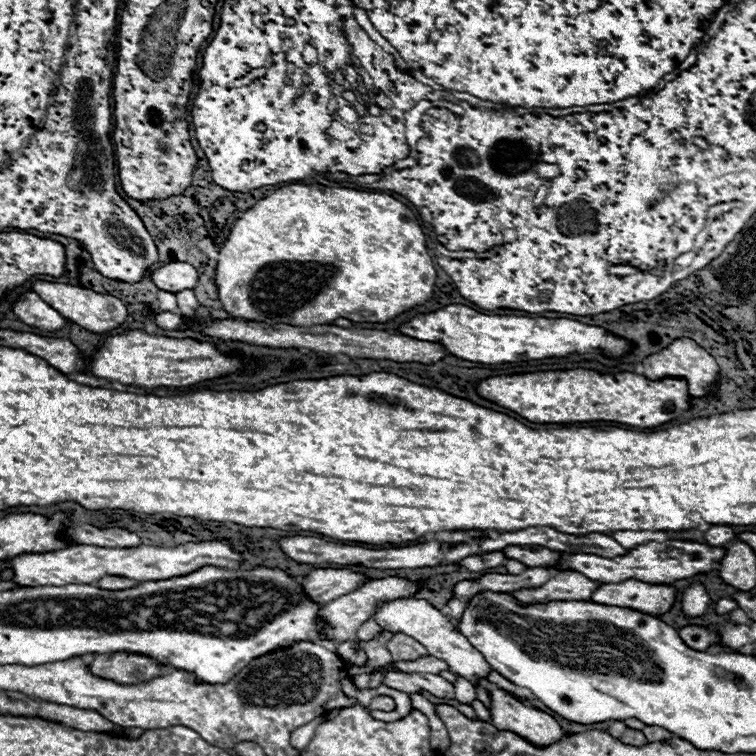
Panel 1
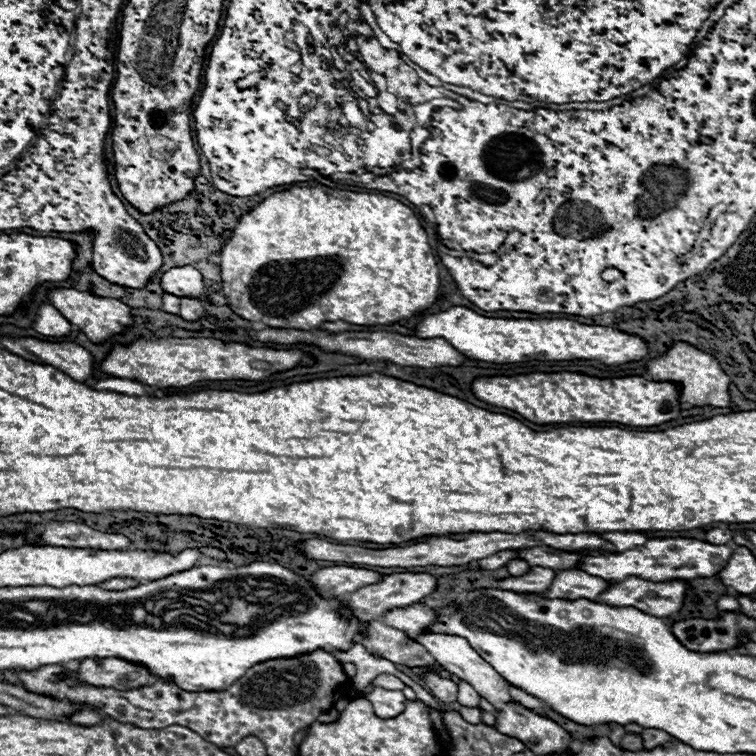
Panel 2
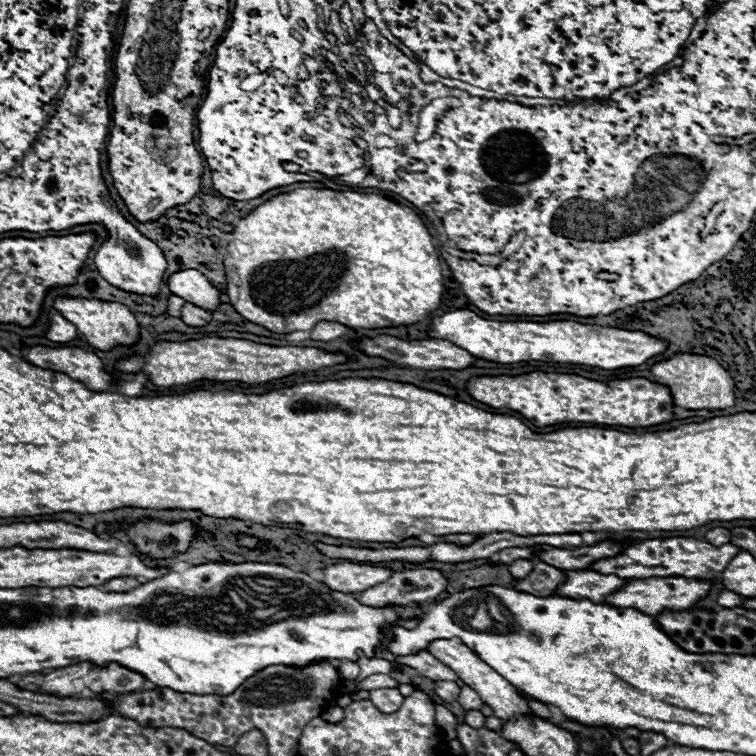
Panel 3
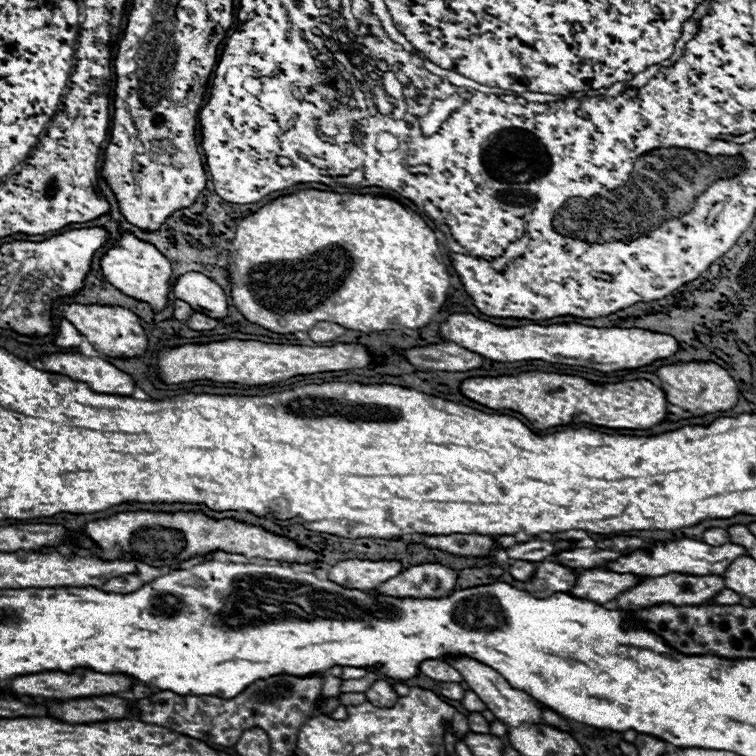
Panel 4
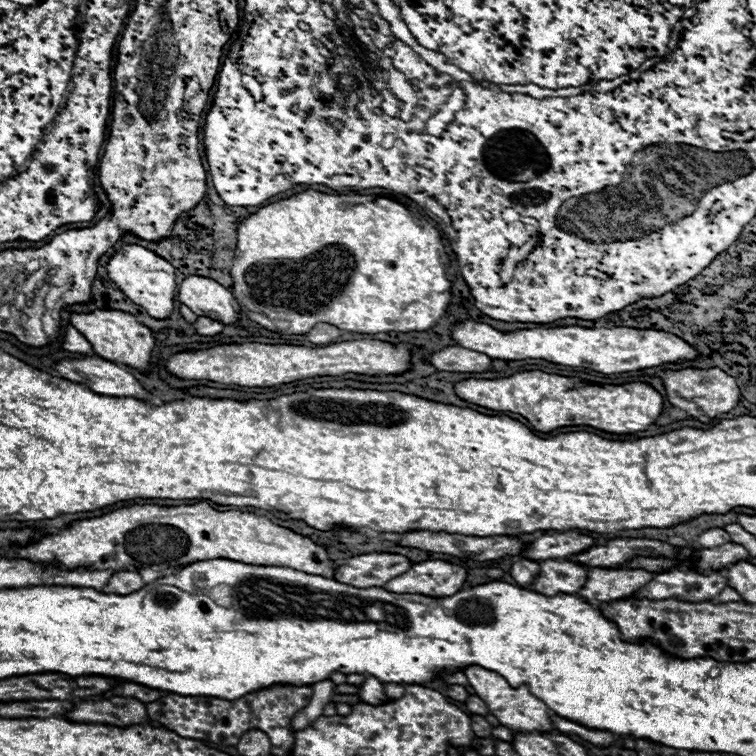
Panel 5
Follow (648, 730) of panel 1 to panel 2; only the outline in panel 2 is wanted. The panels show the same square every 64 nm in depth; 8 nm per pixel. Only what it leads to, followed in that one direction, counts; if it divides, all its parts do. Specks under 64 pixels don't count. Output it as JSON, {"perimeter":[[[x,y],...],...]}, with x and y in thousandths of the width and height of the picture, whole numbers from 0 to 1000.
{"perimeter":[[[852,963],[849,966],[849,976],[852,976],[852,989],[865,989],[865,987],[873,987],[873,984],[881,984],[889,979],[889,974],[878,966],[868,966],[868,963]]]}

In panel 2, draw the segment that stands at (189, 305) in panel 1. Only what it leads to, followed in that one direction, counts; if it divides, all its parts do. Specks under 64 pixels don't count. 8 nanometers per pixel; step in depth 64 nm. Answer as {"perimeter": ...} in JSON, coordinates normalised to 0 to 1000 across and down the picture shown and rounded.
{"perimeter":[[[241,392],[241,394],[238,394],[238,418],[241,418],[243,423],[262,423],[265,418],[270,418],[267,399],[265,399],[262,394]]]}

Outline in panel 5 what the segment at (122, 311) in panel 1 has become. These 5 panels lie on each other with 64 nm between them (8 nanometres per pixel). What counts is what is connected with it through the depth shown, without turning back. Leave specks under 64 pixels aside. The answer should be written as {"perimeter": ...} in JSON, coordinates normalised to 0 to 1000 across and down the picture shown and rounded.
{"perimeter":[[[122,410],[122,413],[93,413],[93,429],[101,431],[101,437],[106,437],[106,442],[111,442],[111,447],[122,455],[122,460],[127,463],[130,471],[146,476],[146,479],[156,479],[156,481],[169,481],[185,489],[196,487],[198,479],[198,468],[204,460],[204,444],[201,437],[193,434],[190,429],[185,429],[175,415],[167,415],[161,410]]]}

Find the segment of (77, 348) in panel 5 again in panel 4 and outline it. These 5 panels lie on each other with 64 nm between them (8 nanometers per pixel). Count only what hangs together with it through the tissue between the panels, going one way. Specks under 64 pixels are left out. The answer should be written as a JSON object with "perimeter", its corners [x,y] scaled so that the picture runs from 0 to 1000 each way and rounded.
{"perimeter":[[[79,421],[77,431],[74,431],[71,452],[82,460],[103,460],[106,452],[108,452],[108,442],[87,421]]]}

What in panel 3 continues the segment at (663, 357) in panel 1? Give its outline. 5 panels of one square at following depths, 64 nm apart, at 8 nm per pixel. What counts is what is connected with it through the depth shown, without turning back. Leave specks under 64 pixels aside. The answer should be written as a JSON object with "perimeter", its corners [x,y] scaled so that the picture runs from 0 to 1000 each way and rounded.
{"perimeter":[[[894,466],[884,476],[868,479],[860,492],[870,508],[881,508],[889,516],[894,537],[902,537],[907,542],[958,542],[971,537],[971,503],[939,471]]]}

